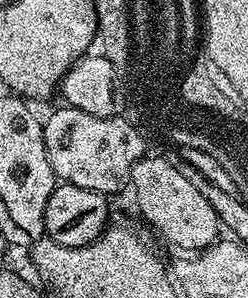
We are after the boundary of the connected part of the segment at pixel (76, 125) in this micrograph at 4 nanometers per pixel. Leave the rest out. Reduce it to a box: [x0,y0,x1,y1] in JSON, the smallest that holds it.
[42,106,144,194]

